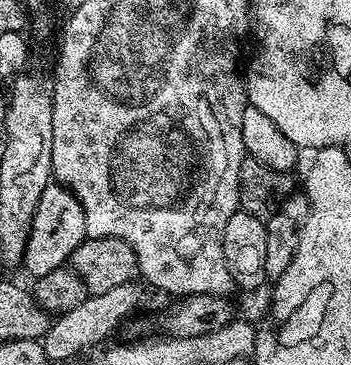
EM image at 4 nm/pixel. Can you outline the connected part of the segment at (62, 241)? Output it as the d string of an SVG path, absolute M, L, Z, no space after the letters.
M53 181L48 184L46 193L42 193L42 201L38 201L38 209L34 213L34 221L30 229L30 237L22 267L32 277L45 275L54 269L65 266L71 260L74 249L82 245L87 236L86 217L78 197L67 186Z

